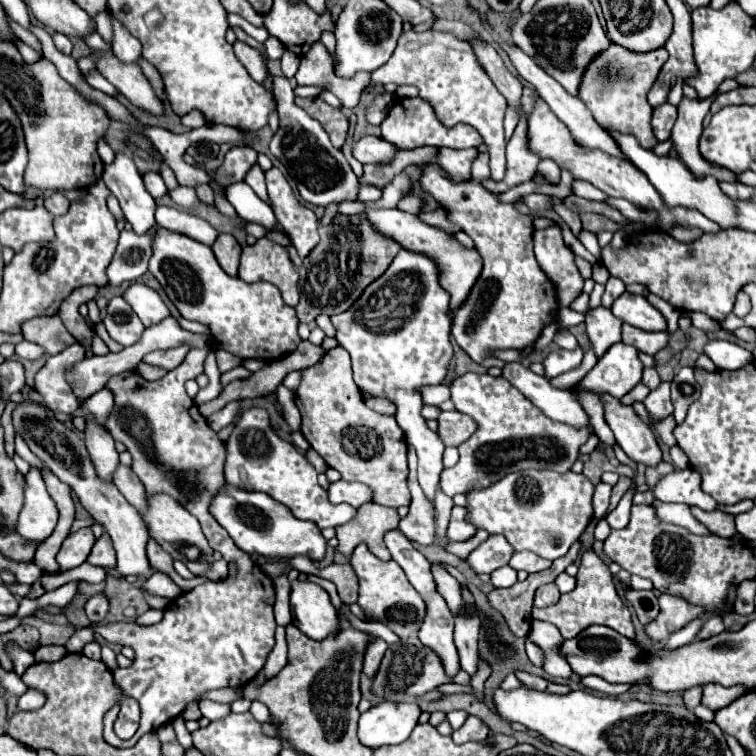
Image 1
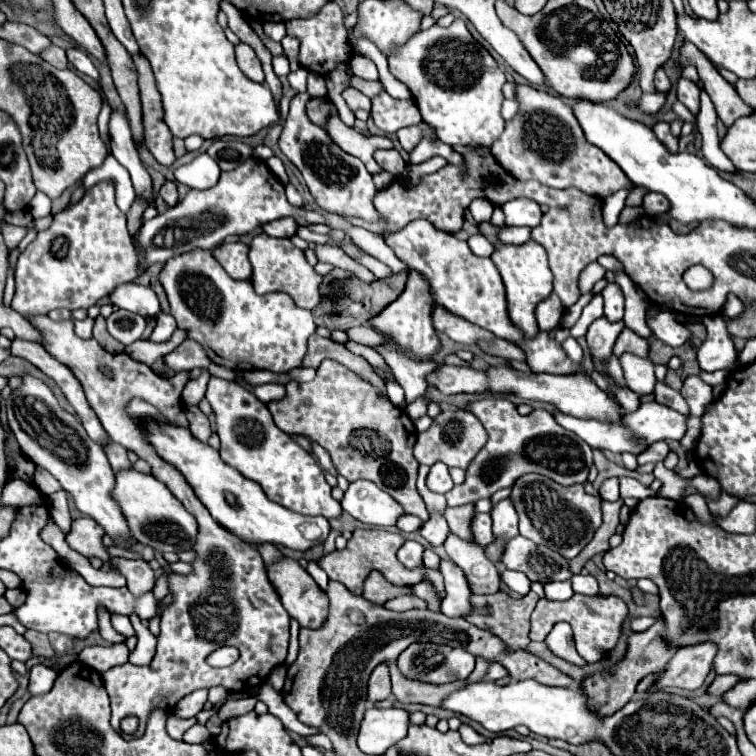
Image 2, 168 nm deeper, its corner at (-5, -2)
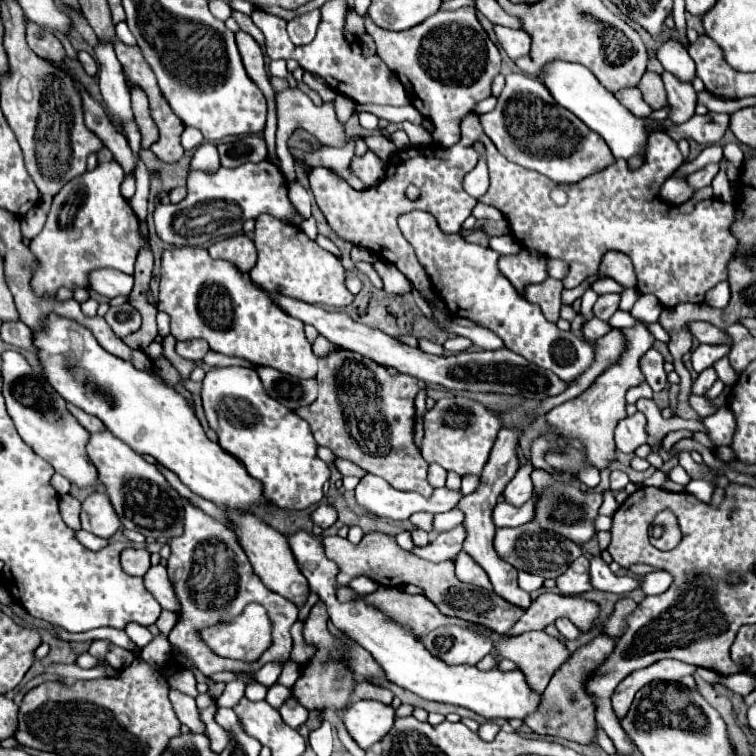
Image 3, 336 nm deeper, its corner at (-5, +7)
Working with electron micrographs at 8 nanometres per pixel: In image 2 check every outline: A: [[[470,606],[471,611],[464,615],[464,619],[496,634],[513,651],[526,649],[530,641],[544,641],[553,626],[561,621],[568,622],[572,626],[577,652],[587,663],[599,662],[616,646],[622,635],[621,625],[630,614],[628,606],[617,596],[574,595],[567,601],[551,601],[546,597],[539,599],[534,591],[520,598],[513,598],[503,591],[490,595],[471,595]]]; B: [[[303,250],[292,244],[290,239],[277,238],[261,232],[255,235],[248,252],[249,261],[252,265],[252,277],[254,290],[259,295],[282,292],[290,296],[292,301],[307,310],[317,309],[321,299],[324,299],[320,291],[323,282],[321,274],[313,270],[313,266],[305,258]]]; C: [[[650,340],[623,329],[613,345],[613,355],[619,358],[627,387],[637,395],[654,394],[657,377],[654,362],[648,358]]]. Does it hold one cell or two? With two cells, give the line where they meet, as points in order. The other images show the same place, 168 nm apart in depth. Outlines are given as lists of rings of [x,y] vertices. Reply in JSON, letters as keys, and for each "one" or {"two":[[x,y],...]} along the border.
{"A":{"two":[[538,598],[529,618],[527,635],[530,640]]},"B":"one","C":{"two":[[618,357],[624,352],[647,357]]}}

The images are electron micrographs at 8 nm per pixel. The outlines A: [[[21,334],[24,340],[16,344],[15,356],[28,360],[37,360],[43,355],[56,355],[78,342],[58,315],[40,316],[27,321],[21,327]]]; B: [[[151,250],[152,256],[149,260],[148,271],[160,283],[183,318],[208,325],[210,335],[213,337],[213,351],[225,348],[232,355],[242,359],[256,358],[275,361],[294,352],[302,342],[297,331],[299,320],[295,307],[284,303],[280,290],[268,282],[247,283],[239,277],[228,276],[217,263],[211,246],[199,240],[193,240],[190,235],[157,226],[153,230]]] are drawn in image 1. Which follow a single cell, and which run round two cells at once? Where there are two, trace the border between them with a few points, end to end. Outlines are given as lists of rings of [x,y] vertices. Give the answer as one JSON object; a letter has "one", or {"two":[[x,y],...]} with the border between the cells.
{"A":{"two":[[24,340],[37,343],[44,350],[45,354]]},"B":"one"}

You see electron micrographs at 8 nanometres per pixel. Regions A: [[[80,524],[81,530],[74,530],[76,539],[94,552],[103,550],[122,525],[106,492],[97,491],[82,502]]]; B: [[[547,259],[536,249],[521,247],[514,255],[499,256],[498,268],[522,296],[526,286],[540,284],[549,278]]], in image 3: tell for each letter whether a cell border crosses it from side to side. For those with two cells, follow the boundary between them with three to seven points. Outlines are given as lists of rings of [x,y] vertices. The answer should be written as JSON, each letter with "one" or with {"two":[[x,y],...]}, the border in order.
{"A":{"two":[[81,530],[88,530],[107,540]]},"B":"one"}

